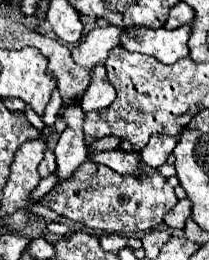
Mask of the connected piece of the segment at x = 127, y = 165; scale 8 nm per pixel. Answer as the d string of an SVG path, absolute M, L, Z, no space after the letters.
M116 150L116 152L94 152L88 156L92 162L96 164L104 164L112 170L116 170L118 174L136 174L140 172L140 156L136 152L128 154L124 150Z

